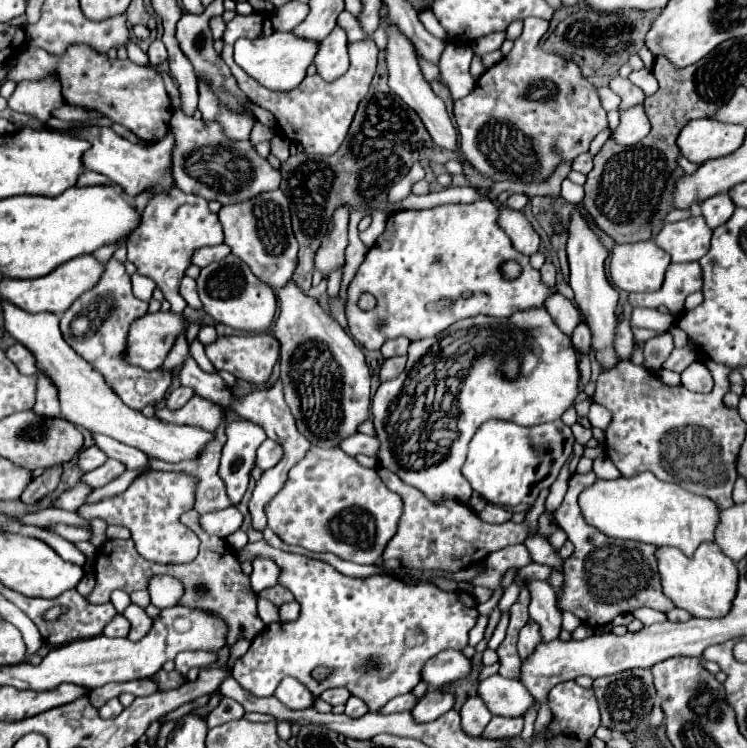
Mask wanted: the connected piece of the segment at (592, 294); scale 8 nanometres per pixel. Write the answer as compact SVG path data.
M574 206L572 214L570 214L566 254L568 254L568 264L570 264L570 288L574 290L574 302L580 308L586 324L592 330L592 336L594 336L592 348L596 348L596 358L602 368L612 368L618 362L618 356L612 346L614 330L618 324L618 318L616 318L618 290L608 282L606 272L604 272L604 260L608 256L608 250L602 244L600 236L588 226L588 222L580 214L578 206Z

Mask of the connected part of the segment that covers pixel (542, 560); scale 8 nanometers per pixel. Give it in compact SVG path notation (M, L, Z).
M540 534L528 538L524 542L524 546L528 548L532 562L536 562L536 564L546 564L546 566L560 566L562 564L562 560L554 552L554 548Z

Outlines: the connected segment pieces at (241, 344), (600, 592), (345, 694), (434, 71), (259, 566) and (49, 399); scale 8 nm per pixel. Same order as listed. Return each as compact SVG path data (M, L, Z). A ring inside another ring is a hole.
M250 334L250 336L220 336L214 344L206 346L206 354L216 370L228 370L236 378L244 378L254 384L268 380L276 360L278 360L278 340L270 334Z
M594 472L572 476L564 502L554 512L556 524L568 534L568 540L574 544L568 566L564 566L564 582L560 588L558 608L564 612L572 612L576 618L580 618L582 624L588 624L592 628L606 626L616 616L634 612L642 606L670 612L674 608L674 602L670 602L670 598L662 594L662 586L658 582L658 568L654 558L656 546L634 540L606 538L600 530L594 530L592 526L582 522L582 514L578 510L578 494L586 486L594 484L594 480Z
M330 688L330 690L324 690L320 694L320 698L330 702L332 706L336 706L336 704L344 704L350 698L350 692L346 688Z
M418 58L418 60L420 60L420 66L422 66L422 72L424 72L424 78L426 78L428 82L434 82L434 80L440 78L438 66L434 66L434 64L430 64L430 62L422 60L422 58Z
M254 560L254 570L250 574L250 584L254 590L264 590L264 588L270 588L270 586L276 586L278 584L278 566L272 562L272 560Z
M38 372L38 394L36 394L36 404L32 410L34 414L44 418L60 418L60 406L58 406L54 384L50 384L48 378L42 376L42 372Z

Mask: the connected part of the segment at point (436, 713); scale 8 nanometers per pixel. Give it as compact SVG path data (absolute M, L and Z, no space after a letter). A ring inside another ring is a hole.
M432 692L426 694L412 710L412 718L416 722L430 722L446 714L454 706L454 696L450 692Z

